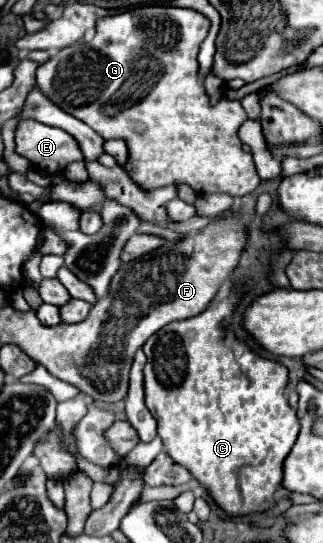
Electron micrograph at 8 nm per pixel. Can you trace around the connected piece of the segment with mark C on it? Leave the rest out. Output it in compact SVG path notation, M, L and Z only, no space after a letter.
M246 283L234 285L226 297L212 301L200 315L168 323L168 327L162 327L142 347L148 359L144 365L146 405L158 421L158 435L166 453L210 489L214 501L230 515L264 511L274 505L272 497L282 481L282 463L300 431L296 411L288 405L284 395L288 369L278 361L254 353L232 329L226 331L224 327L224 319L230 317L232 321L246 293Z

